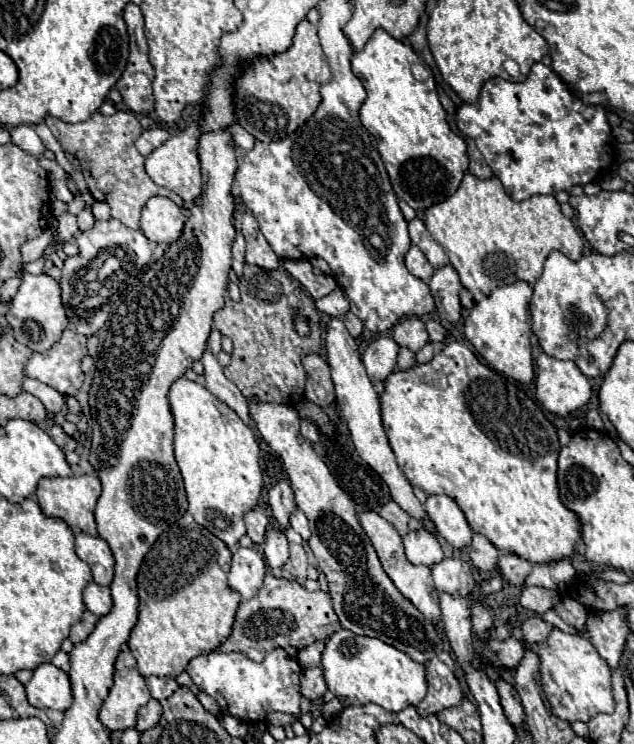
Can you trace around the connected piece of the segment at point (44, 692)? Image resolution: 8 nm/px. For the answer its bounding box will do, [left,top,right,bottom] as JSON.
[25,663,71,709]

